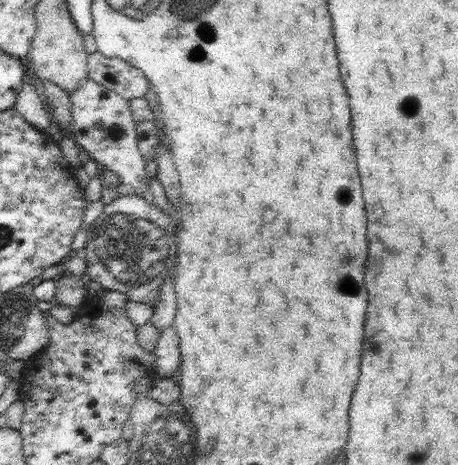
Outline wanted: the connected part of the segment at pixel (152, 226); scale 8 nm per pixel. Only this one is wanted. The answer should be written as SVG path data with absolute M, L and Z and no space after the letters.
M136 195L119 196L105 205L103 212L90 226L86 236L85 248L89 278L100 282L105 290L118 290L126 293L130 300L146 303L152 308L158 303L160 285L169 275L176 276L178 240L173 239L173 220L160 207Z

